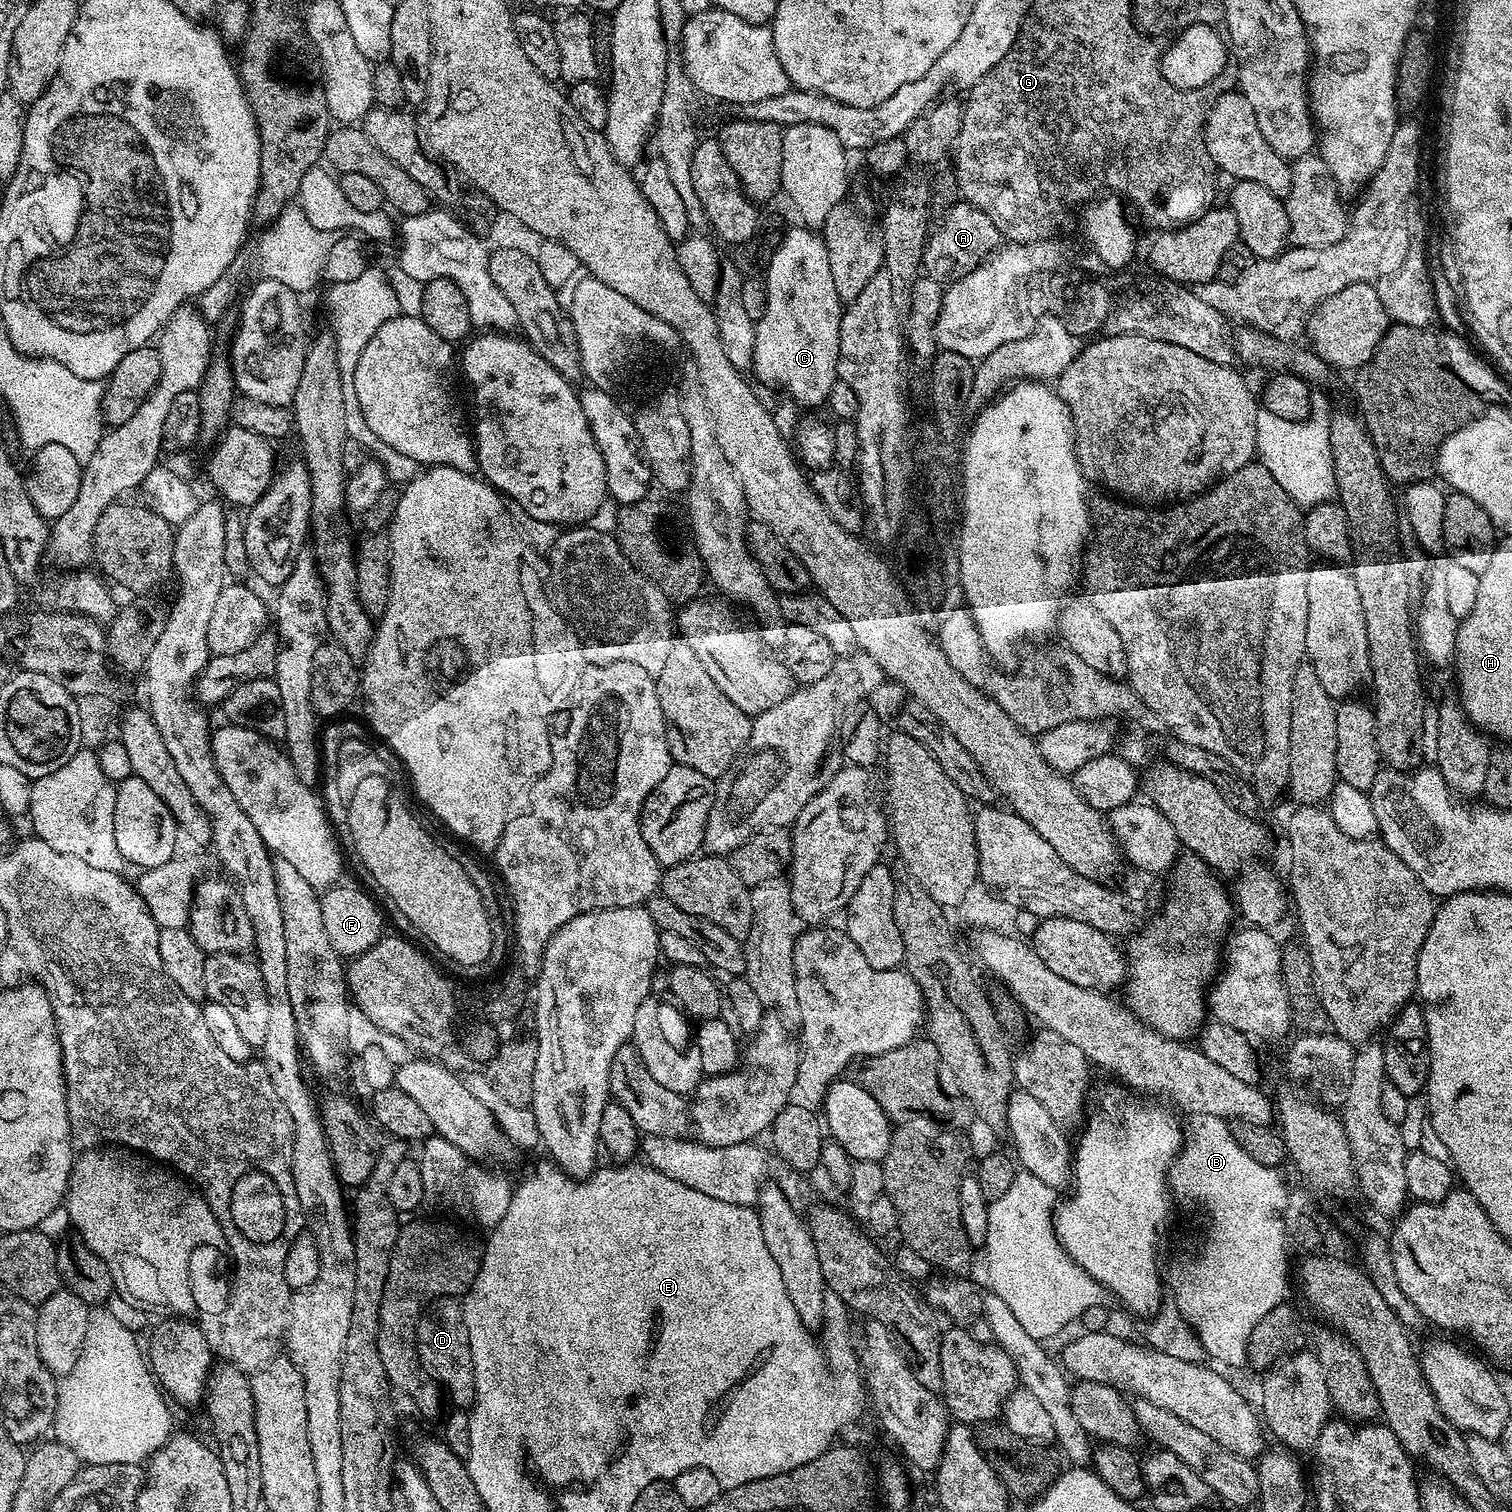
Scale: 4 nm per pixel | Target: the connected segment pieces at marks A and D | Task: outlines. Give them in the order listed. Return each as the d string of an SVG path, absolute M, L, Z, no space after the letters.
M959 202L940 220L940 225L931 229L924 250L923 275L934 278L934 282L949 285L953 280L961 280L970 270L988 259L997 248L1001 247L1000 231L978 210L967 202Z
M440 1298L428 1304L416 1330L417 1350L424 1369L437 1381L449 1401L452 1399L463 1410L471 1409L476 1391L463 1303L456 1298Z

